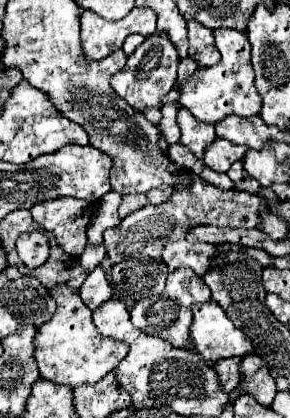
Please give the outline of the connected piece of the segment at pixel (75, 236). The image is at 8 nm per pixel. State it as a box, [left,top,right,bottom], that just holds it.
[31,198,95,256]

